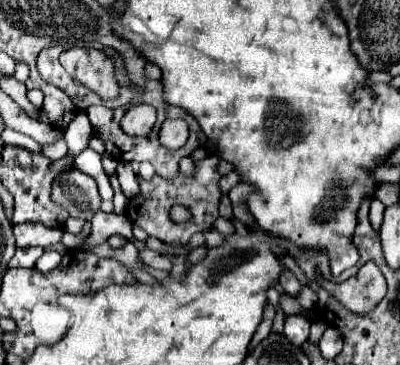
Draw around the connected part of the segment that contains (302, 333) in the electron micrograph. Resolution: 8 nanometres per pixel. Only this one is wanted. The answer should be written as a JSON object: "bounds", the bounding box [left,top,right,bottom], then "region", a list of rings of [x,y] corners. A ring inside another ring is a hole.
{"bounds":[283,316,311,346],"region":[[[287,316],[283,332],[293,344],[301,346],[309,338],[309,326],[311,326],[311,322],[303,316]]]}

